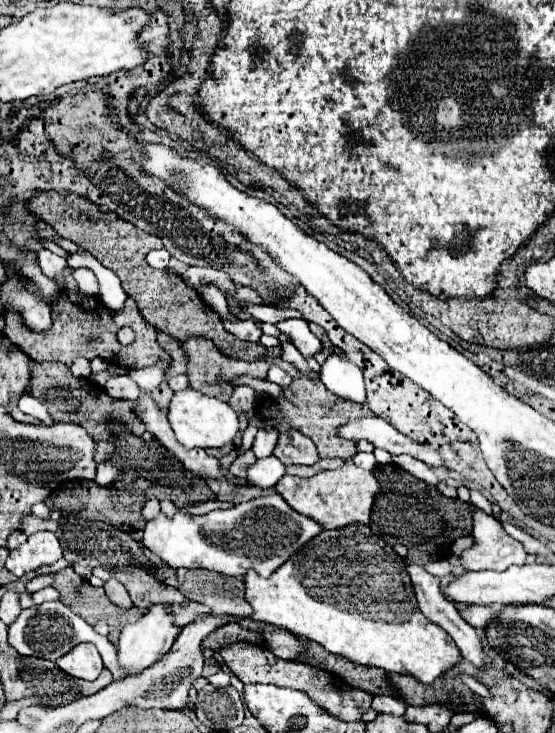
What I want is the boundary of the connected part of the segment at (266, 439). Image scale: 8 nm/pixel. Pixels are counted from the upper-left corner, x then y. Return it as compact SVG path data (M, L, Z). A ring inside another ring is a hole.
M260 429L256 439L254 439L254 445L252 445L252 451L258 459L264 459L264 457L270 457L272 451L274 451L274 443L278 439L278 433L276 431L266 431L266 429Z

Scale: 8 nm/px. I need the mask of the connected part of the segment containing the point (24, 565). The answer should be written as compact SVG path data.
M36 531L26 539L26 543L10 551L6 569L22 579L26 573L36 571L44 565L52 565L58 559L62 559L62 551L56 535L52 531Z

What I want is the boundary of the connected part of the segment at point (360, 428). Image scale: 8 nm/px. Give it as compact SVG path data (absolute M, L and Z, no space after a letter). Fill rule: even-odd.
M368 415L368 417L362 417L362 419L348 421L348 423L340 425L336 429L336 433L340 437L352 439L352 441L366 439L374 447L386 449L392 455L408 453L408 455L424 461L430 467L440 467L442 465L442 459L432 449L428 449L428 447L424 447L420 443L412 443L412 439L408 439L406 435L396 431L390 423L378 419L376 415Z

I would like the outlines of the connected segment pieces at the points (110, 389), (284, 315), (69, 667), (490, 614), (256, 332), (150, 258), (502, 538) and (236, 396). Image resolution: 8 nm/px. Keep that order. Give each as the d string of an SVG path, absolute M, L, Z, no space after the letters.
M118 375L108 379L108 383L104 385L104 391L114 399L134 401L140 394L140 387L127 375Z
M252 305L252 307L244 307L246 313L250 313L254 319L262 321L262 323L280 323L284 319L304 319L300 311L296 309L276 309L272 305Z
M80 643L76 645L72 651L68 651L64 657L60 657L56 661L56 665L66 671L72 677L80 677L86 681L94 681L102 669L102 657L98 653L98 649L92 643Z
M476 605L464 607L464 609L460 611L460 615L462 615L472 627L484 627L484 625L488 625L492 619L498 617L498 613L500 613L500 609L496 609L496 607L476 607Z
M222 318L226 330L233 335L236 335L240 340L248 342L259 342L262 335L262 330L256 326L252 320L240 320L231 322Z
M156 249L156 251L150 251L146 255L146 261L150 267L156 267L156 269L166 269L168 267L168 261L170 261L170 253L166 249Z
M476 511L472 536L474 545L462 553L462 567L468 571L506 571L510 565L522 565L526 551L520 541L512 539L500 521Z
M240 385L240 387L234 387L234 393L228 403L240 413L246 409L256 409L256 399L258 399L258 393L252 387Z

